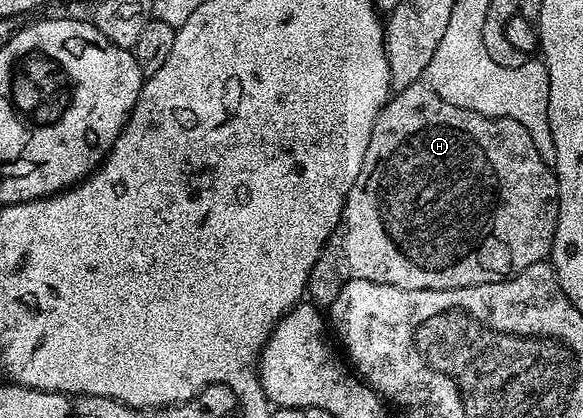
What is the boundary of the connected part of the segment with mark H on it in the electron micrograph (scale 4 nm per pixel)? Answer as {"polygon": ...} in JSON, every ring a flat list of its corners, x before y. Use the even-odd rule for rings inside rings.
{"polygon":[[423,81,408,87,400,87,388,98,387,104,383,106,383,111,373,125,373,134,369,137,369,145,365,149,365,161,361,165,361,173,357,173,357,181,353,181,353,189,349,189,349,197,345,201,343,219,317,257,307,278,307,291,316,304,330,305,343,292,344,285,354,279,397,285,410,291,413,289,444,291,458,287,500,283,529,269,529,265,544,262,550,256,557,229,558,212,559,183,555,179,555,172,549,166,548,160,544,159,542,153,533,145,521,125,517,125,512,119,489,119,486,115,478,115,469,109,449,105,449,101,437,97,434,89]]}

